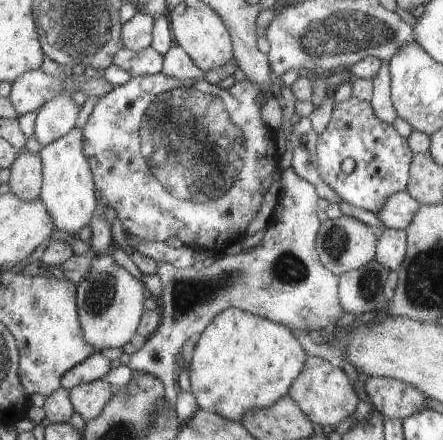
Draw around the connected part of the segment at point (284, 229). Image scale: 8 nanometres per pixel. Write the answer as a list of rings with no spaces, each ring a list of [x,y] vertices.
[[[286,161],[281,172],[281,188],[275,210],[270,223],[265,227],[265,235],[257,246],[241,250],[238,254],[223,254],[207,268],[195,270],[193,267],[175,268],[171,262],[157,262],[156,276],[162,285],[159,309],[161,320],[159,327],[146,338],[143,346],[133,352],[127,360],[127,368],[132,372],[150,373],[158,378],[164,389],[164,399],[168,406],[175,408],[176,391],[173,388],[173,371],[175,358],[181,351],[185,341],[197,337],[203,328],[210,324],[216,315],[234,307],[253,313],[256,316],[266,317],[278,324],[285,324],[293,330],[307,330],[307,332],[330,327],[341,311],[338,301],[338,277],[331,274],[322,262],[319,261],[316,240],[320,221],[318,219],[317,199],[315,186],[299,177]]]

